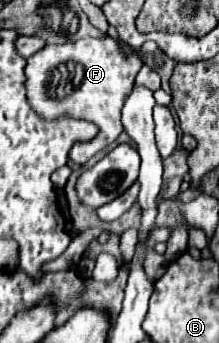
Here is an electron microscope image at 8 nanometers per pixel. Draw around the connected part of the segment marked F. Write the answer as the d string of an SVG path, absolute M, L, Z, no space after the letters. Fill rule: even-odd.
M109 36L107 38L83 38L83 40L67 42L67 44L49 44L41 52L33 54L27 60L27 68L25 68L25 74L27 74L27 98L29 98L29 104L33 106L33 110L37 114L41 114L45 120L49 120L49 118L55 120L61 114L69 114L73 118L91 120L99 128L97 138L93 138L91 142L79 142L69 152L69 158L73 162L85 164L99 150L103 150L105 146L115 142L117 136L123 132L123 124L119 120L121 106L123 106L123 102L130 94L129 92L133 84L135 84L135 76L141 70L141 66L143 66L143 60L137 54L127 56L123 52L123 48Z

